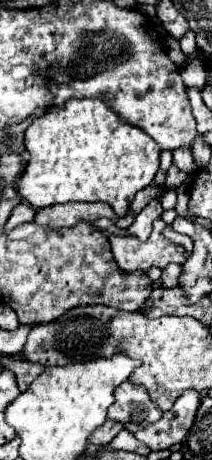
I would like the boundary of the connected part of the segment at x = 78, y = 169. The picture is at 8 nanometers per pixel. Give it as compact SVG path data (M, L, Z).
M105 96L71 98L65 106L53 106L45 116L35 118L25 130L25 148L31 154L25 172L19 180L19 196L35 208L45 208L63 202L107 202L121 218L135 194L149 186L159 170L161 148L139 126L123 122L119 114L109 108Z

